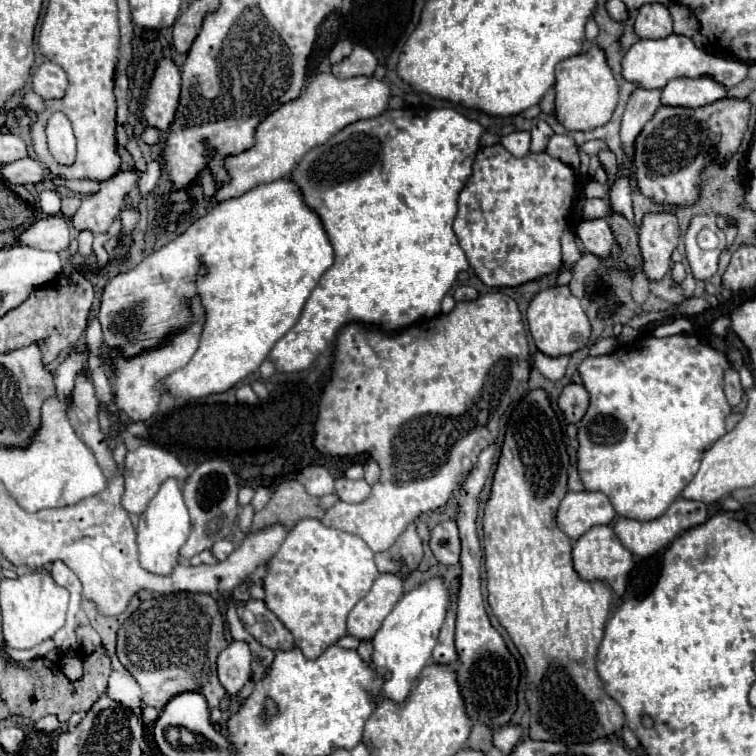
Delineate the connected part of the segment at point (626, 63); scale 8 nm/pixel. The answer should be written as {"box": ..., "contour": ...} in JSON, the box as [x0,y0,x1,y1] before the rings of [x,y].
{"box":[622,34,748,90],"contour":[[[670,34],[660,40],[638,40],[622,58],[622,76],[628,82],[636,82],[642,88],[664,88],[672,78],[700,78],[710,76],[714,82],[726,86],[726,90],[734,88],[748,76],[748,64],[740,60],[728,60],[722,56],[714,56],[702,48],[698,48],[692,38]]]}

